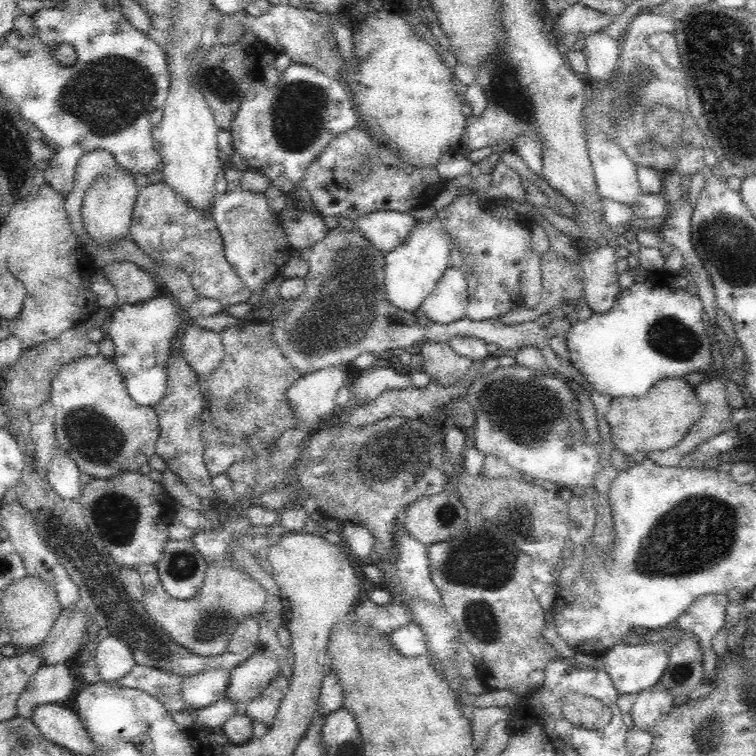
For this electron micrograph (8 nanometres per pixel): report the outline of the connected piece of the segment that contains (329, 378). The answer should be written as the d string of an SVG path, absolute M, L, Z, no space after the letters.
M330 367L323 368L316 372L308 372L308 374L300 375L294 384L287 390L287 399L292 412L310 427L316 427L320 422L320 418L334 414L337 410L335 398L337 392L348 385L348 381L352 384L352 376L347 373L346 368Z

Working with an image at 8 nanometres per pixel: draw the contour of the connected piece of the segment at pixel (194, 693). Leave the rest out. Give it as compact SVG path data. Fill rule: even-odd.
M210 668L194 675L183 677L181 686L185 709L195 713L224 699L230 682L230 670Z

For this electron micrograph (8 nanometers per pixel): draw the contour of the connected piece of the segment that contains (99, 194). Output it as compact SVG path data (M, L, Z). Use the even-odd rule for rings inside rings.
M120 166L99 175L86 191L81 208L82 222L89 236L95 242L107 244L127 235L138 194L140 190L133 174L124 171Z

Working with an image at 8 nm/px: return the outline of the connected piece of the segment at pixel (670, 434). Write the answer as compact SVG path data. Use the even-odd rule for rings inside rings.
M664 378L656 382L648 394L643 394L640 398L612 398L605 419L610 427L610 440L615 444L615 448L621 450L625 455L630 457L637 452L652 452L659 450L668 450L676 446L689 428L700 418L701 406L699 405L694 386L689 385L682 378Z

